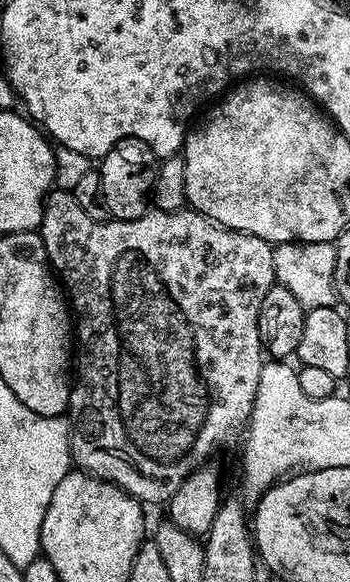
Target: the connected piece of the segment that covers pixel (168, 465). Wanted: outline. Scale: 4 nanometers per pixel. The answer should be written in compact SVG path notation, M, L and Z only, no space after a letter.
M52 190L46 196L42 211L40 237L46 247L46 257L57 279L68 293L68 304L76 321L76 379L70 389L70 458L81 471L107 480L143 505L149 506L158 496L169 498L188 477L207 463L206 460L221 444L243 435L254 409L256 386L260 386L260 370L264 349L260 342L258 319L264 294L276 283L274 278L274 248L269 240L261 240L247 232L237 232L217 224L203 212L183 210L160 212L151 210L135 220L115 220L90 216L76 202L73 191Z

